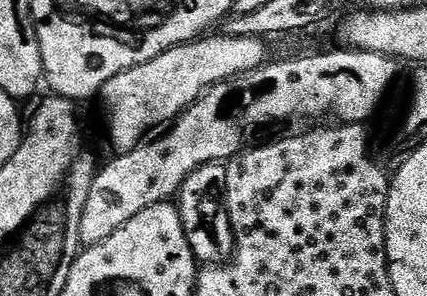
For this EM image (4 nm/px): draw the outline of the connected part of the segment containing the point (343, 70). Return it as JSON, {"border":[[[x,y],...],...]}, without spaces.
{"border":[[[340,48],[333,49],[330,53],[313,53],[310,57],[289,57],[286,61],[270,60],[258,69],[248,69],[238,77],[220,81],[172,122],[171,128],[165,131],[170,133],[162,132],[157,135],[162,137],[154,136],[136,149],[130,149],[128,153],[117,153],[114,161],[109,161],[106,165],[104,162],[91,183],[87,207],[83,207],[83,220],[79,223],[82,246],[103,243],[107,235],[119,231],[119,227],[123,227],[127,219],[135,219],[139,211],[147,211],[147,207],[155,203],[176,198],[191,171],[203,165],[232,161],[246,148],[245,140],[255,136],[260,129],[265,129],[268,125],[293,121],[296,117],[321,117],[324,113],[334,113],[337,116],[334,118],[341,123],[368,122],[368,117],[380,107],[381,100],[388,95],[389,88],[397,81],[398,58],[382,53],[368,53],[362,49]]]}

